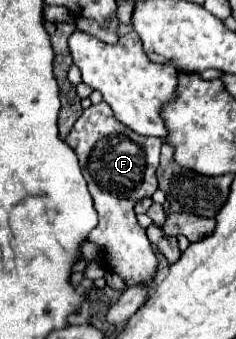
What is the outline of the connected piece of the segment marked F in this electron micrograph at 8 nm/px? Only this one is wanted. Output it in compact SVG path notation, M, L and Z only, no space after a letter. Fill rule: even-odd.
M100 102L82 112L66 136L66 142L80 160L82 174L88 182L88 190L100 218L88 240L100 244L100 248L110 254L110 264L106 268L120 274L128 286L152 282L156 274L156 256L144 228L140 228L136 222L134 204L146 196L152 196L158 188L156 168L162 140L156 136L136 134L114 118L114 112L106 102Z

